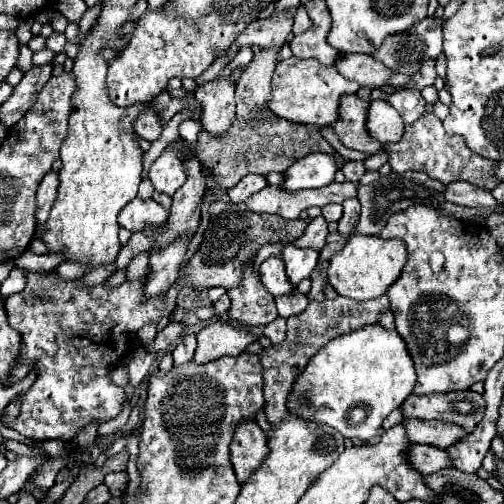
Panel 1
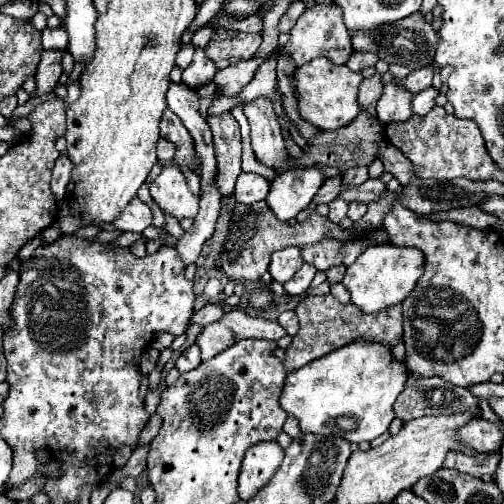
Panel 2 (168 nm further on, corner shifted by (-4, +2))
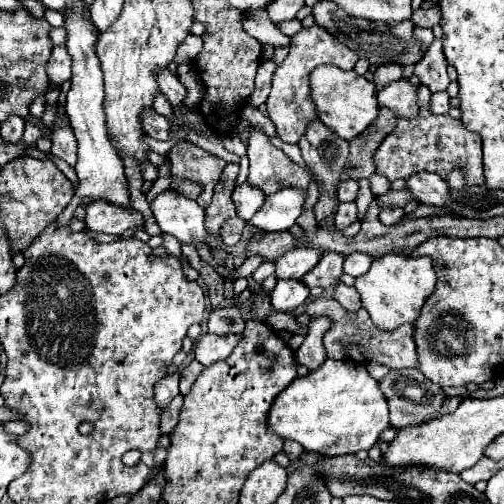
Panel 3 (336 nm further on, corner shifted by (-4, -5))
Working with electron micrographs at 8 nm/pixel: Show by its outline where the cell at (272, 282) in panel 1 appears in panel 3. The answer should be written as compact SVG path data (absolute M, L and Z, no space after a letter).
M297 247L285 255L281 255L275 261L275 277L277 279L301 279L305 273L309 273L321 259L321 251L317 249L305 249Z

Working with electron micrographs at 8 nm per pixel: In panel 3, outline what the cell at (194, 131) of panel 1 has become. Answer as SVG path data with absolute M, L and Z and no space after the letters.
M169 69L161 71L161 75L157 75L157 85L159 85L161 93L169 99L171 105L183 107L183 99L185 99L185 95L187 95L187 91L185 91L185 87L181 85L181 81L179 81Z

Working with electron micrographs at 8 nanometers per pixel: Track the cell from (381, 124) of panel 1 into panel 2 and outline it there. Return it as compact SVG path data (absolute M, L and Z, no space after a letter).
M387 84L383 88L383 96L377 102L377 118L381 120L381 124L403 122L411 118L409 94L411 92L405 90L401 84Z

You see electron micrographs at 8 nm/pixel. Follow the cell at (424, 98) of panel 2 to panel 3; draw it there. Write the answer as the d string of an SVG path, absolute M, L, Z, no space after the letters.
M441 91L441 93L433 93L429 109L431 109L433 113L437 113L437 115L447 115L449 109L451 109L451 105L449 105L449 95L447 95L445 91Z

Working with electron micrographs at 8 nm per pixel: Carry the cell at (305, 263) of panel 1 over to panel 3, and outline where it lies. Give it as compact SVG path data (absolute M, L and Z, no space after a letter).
M277 281L271 293L273 311L293 311L305 303L309 289L301 281Z

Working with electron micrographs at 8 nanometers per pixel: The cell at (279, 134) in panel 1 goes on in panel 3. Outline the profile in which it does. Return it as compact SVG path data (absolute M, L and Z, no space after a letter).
M381 109L379 117L373 121L373 125L361 133L359 137L355 137L353 141L349 141L349 161L347 161L347 173L351 179L359 181L359 179L367 179L375 173L375 163L373 163L373 155L377 151L377 147L381 145L381 141L385 139L387 133L393 131L393 127L397 125L397 115L393 115L393 111L389 109Z

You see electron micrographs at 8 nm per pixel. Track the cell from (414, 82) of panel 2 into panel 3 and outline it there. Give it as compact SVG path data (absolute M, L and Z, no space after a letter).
M419 87L419 113L417 117L409 119L407 123L397 123L395 131L385 137L379 149L373 155L377 173L387 177L389 181L395 179L409 179L419 171L431 171L441 175L443 179L453 167L461 167L465 177L471 185L479 185L483 179L483 159L481 159L481 139L479 135L467 131L459 119L450 115L433 115L429 111L431 91L429 87Z

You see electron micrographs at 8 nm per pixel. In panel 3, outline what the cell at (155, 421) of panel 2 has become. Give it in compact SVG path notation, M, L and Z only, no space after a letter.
M177 395L177 397L163 409L163 415L161 415L161 433L163 433L163 435L165 435L165 433L171 433L173 427L177 425L181 405L183 405L183 397Z

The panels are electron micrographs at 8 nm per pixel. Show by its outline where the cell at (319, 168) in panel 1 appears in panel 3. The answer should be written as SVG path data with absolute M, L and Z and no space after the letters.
M291 187L281 189L265 199L263 207L253 215L251 221L247 221L247 225L265 233L287 231L303 213L303 203L305 203L303 191Z

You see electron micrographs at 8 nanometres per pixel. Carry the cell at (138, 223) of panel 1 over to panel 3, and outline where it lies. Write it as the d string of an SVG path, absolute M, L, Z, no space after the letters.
M91 201L87 205L85 225L93 233L121 235L127 229L143 225L143 217L133 209L121 209L107 201Z

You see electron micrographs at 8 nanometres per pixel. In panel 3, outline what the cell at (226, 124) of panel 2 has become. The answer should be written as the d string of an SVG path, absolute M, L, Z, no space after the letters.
M227 163L223 173L221 173L221 179L215 187L213 201L205 209L205 227L207 227L209 233L217 233L225 219L235 217L235 207L233 207L233 201L231 201L231 193L235 189L237 175L239 175L239 165Z

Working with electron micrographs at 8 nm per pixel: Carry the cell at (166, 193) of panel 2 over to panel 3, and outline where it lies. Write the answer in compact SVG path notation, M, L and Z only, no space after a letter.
M165 191L157 195L151 209L163 233L173 235L183 245L207 245L209 235L203 225L205 209L193 199L187 199L177 191Z

